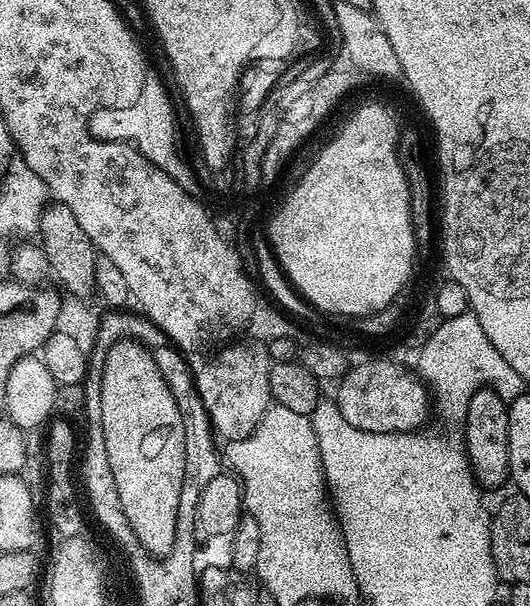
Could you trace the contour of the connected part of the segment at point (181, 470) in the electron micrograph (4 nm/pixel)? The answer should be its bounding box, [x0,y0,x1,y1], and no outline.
[101,338,185,558]

